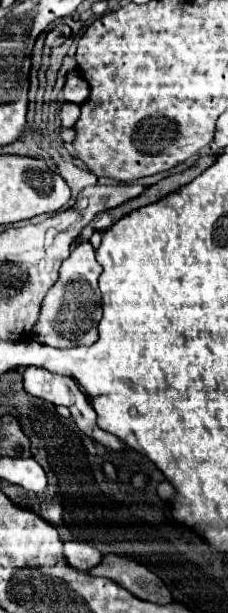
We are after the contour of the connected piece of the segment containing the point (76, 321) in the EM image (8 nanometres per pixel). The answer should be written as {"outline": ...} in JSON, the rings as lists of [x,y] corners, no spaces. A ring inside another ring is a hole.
{"outline":[[[81,241],[71,249],[71,255],[63,261],[61,265],[61,273],[57,283],[51,287],[51,291],[47,293],[47,297],[43,299],[41,305],[41,317],[39,323],[35,325],[33,333],[39,337],[37,341],[49,347],[81,347],[81,345],[91,345],[97,339],[97,325],[101,319],[101,297],[99,297],[99,289],[97,289],[97,279],[101,275],[101,265],[95,259],[95,249],[89,241]]]}

